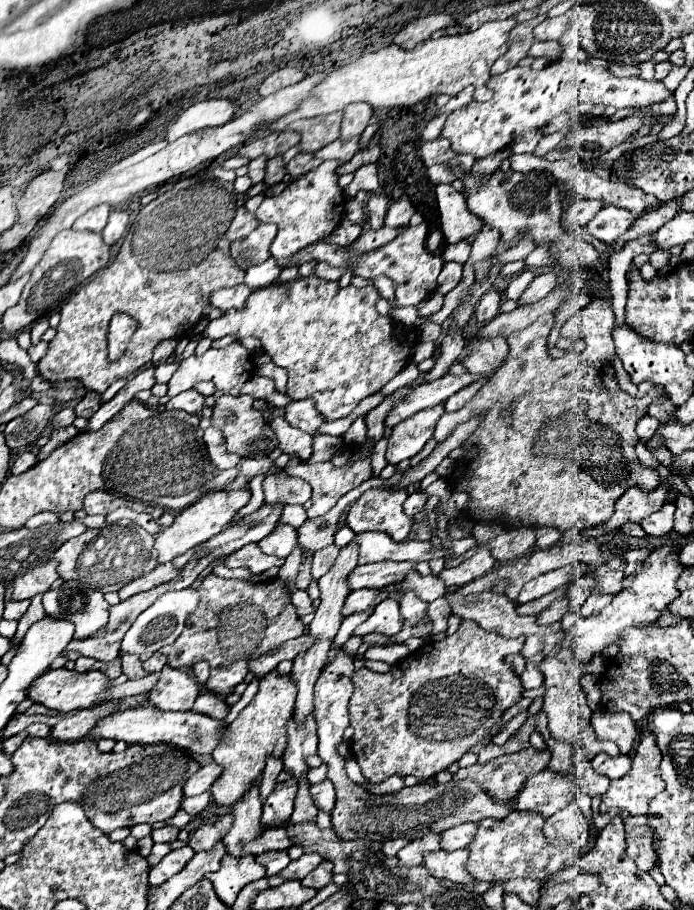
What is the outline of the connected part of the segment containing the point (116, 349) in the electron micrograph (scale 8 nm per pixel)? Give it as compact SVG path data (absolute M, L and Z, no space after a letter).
M116 314L110 322L110 336L108 336L108 352L110 352L110 360L116 360L122 356L122 352L126 350L132 334L134 334L134 326L138 322L134 322L134 318L130 318L128 314Z

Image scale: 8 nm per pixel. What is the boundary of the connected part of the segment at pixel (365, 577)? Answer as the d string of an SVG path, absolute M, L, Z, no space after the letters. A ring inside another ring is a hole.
M412 562L366 564L366 566L358 566L356 570L352 570L346 584L350 590L360 590L360 588L382 590L384 586L400 582L410 570L414 570Z

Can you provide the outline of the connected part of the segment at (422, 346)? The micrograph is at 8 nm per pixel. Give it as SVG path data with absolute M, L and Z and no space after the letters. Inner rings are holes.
M417 342L415 345L414 352L412 354L412 361L416 364L431 358L434 353L434 343L433 342Z

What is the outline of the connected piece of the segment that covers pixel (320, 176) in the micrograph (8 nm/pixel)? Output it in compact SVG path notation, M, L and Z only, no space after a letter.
M324 160L318 168L310 170L308 174L302 174L300 178L292 180L284 192L278 196L268 196L256 210L256 218L260 222L270 222L278 226L278 236L270 246L270 252L276 260L292 258L298 250L324 240L330 236L330 232L342 222L344 212L344 192L338 186L338 168L342 162L338 160Z

